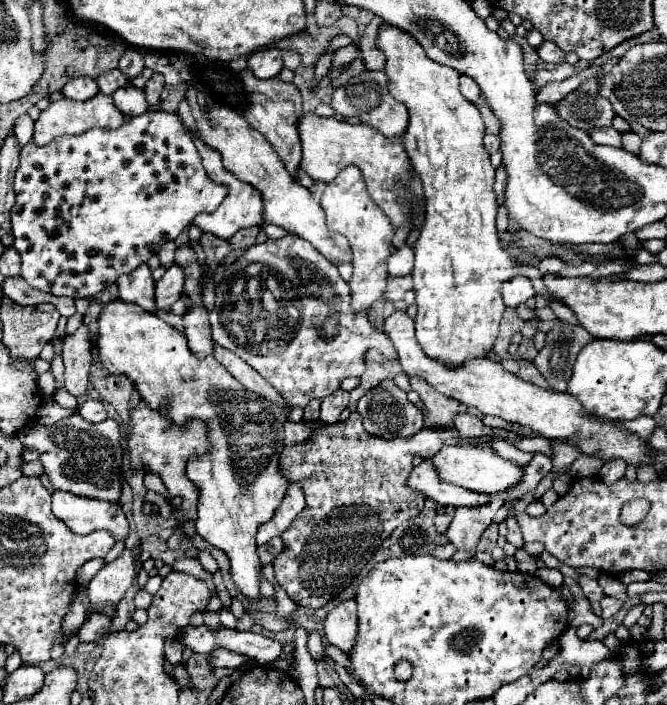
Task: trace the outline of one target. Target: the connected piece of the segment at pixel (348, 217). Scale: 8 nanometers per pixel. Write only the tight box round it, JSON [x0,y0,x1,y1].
[320,165,394,309]

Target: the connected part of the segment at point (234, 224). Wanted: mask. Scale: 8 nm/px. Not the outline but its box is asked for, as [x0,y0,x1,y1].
[194,149,262,239]

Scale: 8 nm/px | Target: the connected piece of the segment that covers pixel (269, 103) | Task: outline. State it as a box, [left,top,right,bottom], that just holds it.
[240,69,302,177]

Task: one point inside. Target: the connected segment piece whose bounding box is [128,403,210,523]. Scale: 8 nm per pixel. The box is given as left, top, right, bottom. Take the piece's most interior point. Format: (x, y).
(156, 445)

